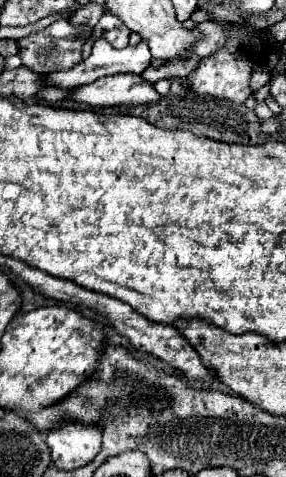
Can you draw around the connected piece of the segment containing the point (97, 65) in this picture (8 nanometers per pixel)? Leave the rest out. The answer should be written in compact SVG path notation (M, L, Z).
M96 40L92 54L76 64L70 70L52 72L46 76L48 84L54 84L58 88L78 88L82 84L90 84L98 78L112 76L112 74L124 74L134 72L142 74L146 66L150 66L152 54L150 48L146 48L146 40L138 42L136 46L128 46L122 50L110 48L106 40Z

